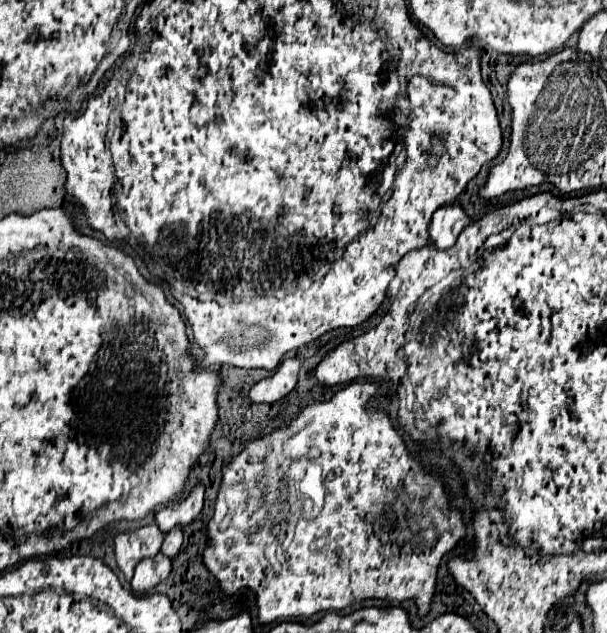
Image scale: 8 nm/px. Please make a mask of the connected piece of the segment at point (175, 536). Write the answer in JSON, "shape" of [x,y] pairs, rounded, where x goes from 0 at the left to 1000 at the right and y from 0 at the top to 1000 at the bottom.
{"shape":[[[285,836],[278,845],[272,845],[265,874],[272,874],[278,883],[285,883],[285,880],[295,874],[298,858],[301,858],[301,842],[298,842],[298,836]]]}

